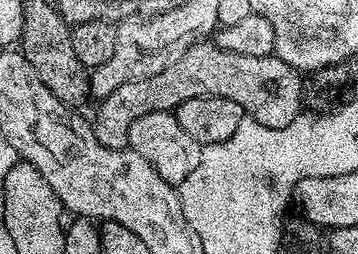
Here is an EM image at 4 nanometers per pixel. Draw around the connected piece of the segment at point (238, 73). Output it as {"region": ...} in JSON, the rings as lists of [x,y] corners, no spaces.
{"region":[[[210,41],[198,42],[190,45],[195,47],[187,46],[179,59],[171,58],[155,75],[128,81],[112,89],[112,93],[97,104],[98,112],[92,115],[92,124],[94,135],[102,145],[125,148],[130,141],[132,121],[144,117],[144,113],[173,111],[184,101],[201,95],[236,101],[249,118],[269,127],[287,127],[303,112],[303,76],[283,59],[275,54],[248,57],[248,53],[232,53],[215,47]]]}

